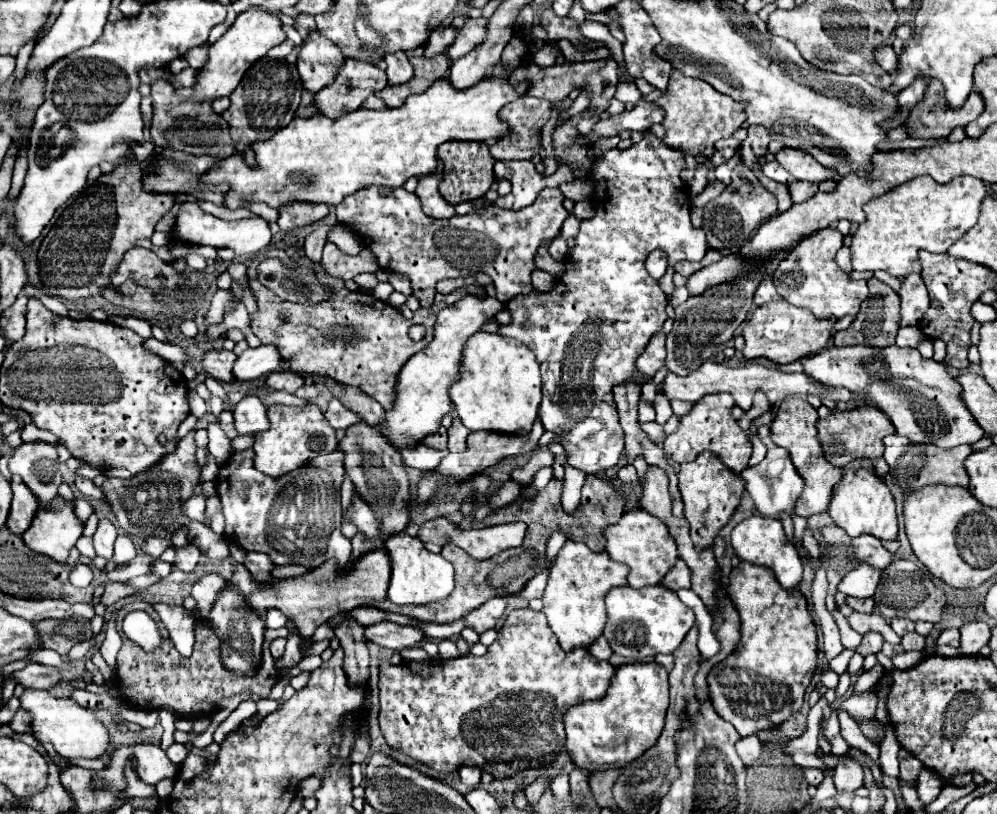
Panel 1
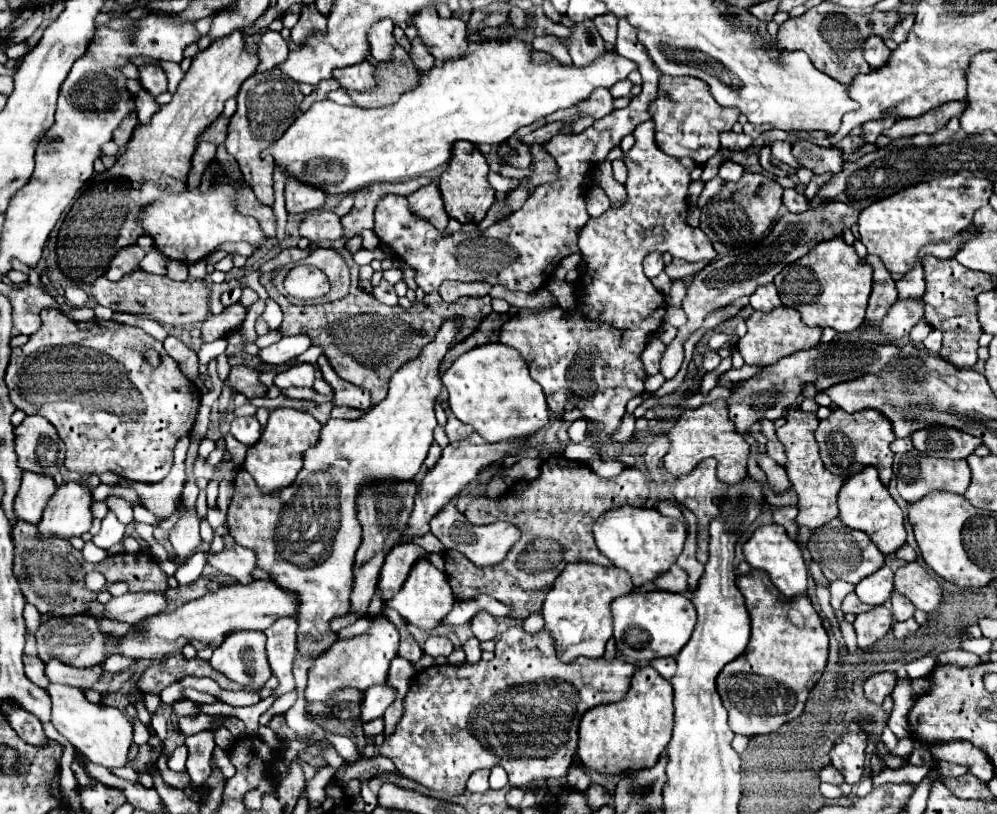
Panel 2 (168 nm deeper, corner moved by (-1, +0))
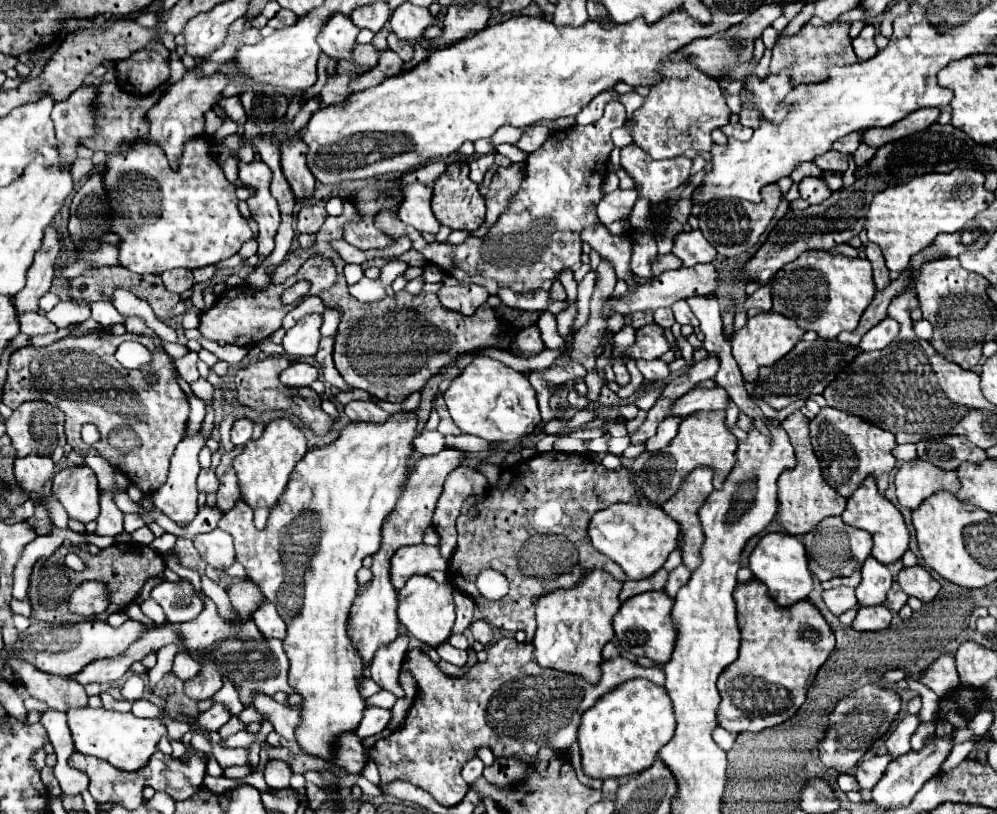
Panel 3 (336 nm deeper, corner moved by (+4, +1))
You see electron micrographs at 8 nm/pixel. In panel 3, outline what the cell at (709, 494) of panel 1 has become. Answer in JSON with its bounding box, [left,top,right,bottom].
[662,467,714,571]

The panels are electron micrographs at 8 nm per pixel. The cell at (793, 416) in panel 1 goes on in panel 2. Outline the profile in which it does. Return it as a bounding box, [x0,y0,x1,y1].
[777,408,843,530]

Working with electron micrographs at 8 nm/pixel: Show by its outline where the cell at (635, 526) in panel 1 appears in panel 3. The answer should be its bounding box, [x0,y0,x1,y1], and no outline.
[588,503,678,579]

